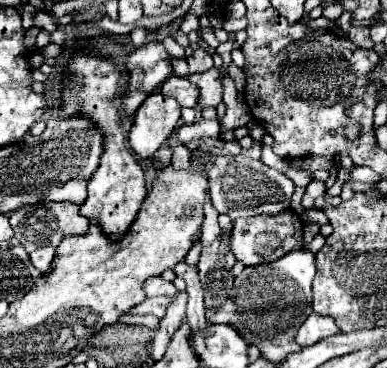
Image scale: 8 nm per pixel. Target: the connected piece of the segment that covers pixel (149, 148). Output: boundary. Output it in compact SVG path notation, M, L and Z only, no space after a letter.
M152 94L144 100L134 116L134 124L128 132L130 146L134 154L148 160L156 150L170 138L176 122L180 118L180 106L174 98Z

